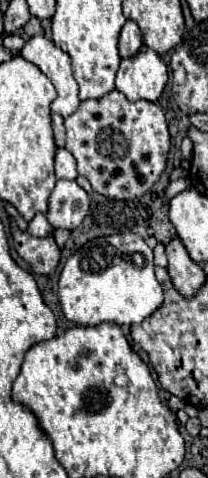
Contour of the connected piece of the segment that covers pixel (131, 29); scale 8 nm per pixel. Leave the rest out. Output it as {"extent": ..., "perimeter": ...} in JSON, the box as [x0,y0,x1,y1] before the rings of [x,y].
{"extent":[120,20,144,58],"perimeter":[[[126,20],[122,32],[120,32],[120,56],[126,58],[126,56],[134,56],[140,48],[142,48],[144,40],[142,40],[142,32],[138,28],[136,22],[132,20]]]}

